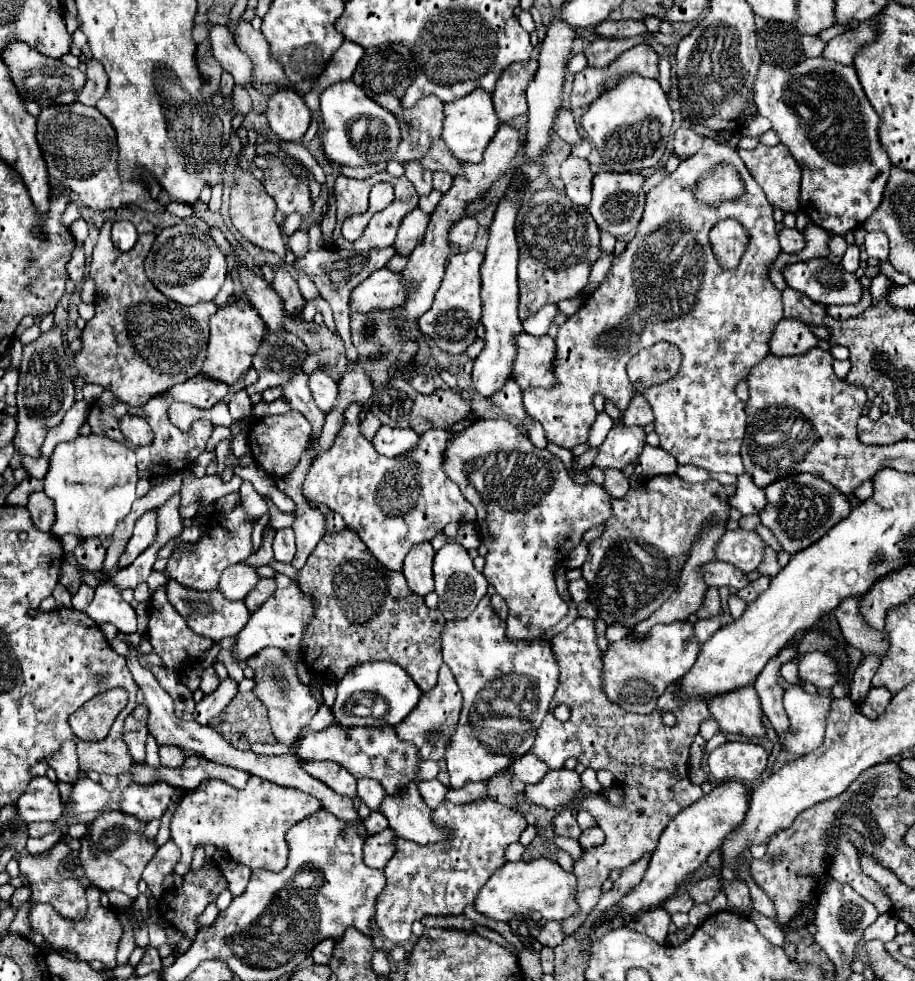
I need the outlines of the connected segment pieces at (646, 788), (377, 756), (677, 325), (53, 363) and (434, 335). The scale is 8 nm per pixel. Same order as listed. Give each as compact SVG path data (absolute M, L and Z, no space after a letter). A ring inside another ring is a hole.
M576 618L566 630L558 632L552 638L552 650L554 650L554 656L556 656L558 666L560 666L560 684L558 684L558 690L552 698L550 714L544 718L540 732L536 734L534 748L532 748L532 754L538 756L550 770L562 768L568 758L578 758L580 764L594 768L596 772L598 770L612 772L616 786L620 786L622 790L626 786L626 790L622 792L624 802L620 806L614 806L604 794L586 794L582 800L576 802L574 808L564 808L560 814L556 814L552 818L552 830L556 834L568 836L568 838L580 838L580 826L576 822L576 814L580 810L586 810L596 818L598 826L606 834L604 844L582 850L582 856L574 862L574 876L578 880L578 896L576 898L580 904L580 912L590 912L598 904L598 898L602 894L600 886L608 878L608 870L624 868L624 866L636 862L644 852L652 852L658 844L662 830L668 826L668 822L680 810L684 810L686 806L694 804L696 800L700 800L704 796L702 788L696 786L694 782L690 782L690 778L688 778L688 750L690 750L694 736L698 734L700 722L710 718L710 712L708 712L706 702L702 698L698 698L698 696L682 698L682 700L676 698L676 696L680 696L680 690L682 690L680 682L674 682L666 688L666 692L658 698L658 706L656 706L658 710L652 714L646 714L646 716L630 714L630 712L624 712L620 706L614 706L610 700L606 700L606 696L600 688L600 650L598 650L596 638L595 621L590 620L590 618ZM558 704L566 704L570 708L570 712L572 712L570 720L560 722L554 718L552 712ZM662 710L676 714L676 724L672 728L662 724L662 720L660 720Z
M328 726L322 732L310 732L306 738L300 742L298 748L298 758L308 758L308 760L332 760L350 770L352 776L356 778L374 778L378 780L386 794L400 792L410 780L414 780L418 756L416 756L416 746L404 744L394 732L394 728L388 726L378 726L378 728L338 728L338 726Z
M704 138L702 148L692 158L682 160L672 176L664 178L656 188L650 190L636 236L628 242L622 254L612 258L610 272L606 274L604 282L592 292L588 302L558 328L558 336L554 338L556 358L552 364L556 384L550 390L522 390L526 414L536 418L544 426L548 442L554 442L562 448L584 444L588 430L596 418L592 398L596 394L602 394L604 398L612 400L618 410L626 410L632 402L632 396L636 394L626 374L628 360L642 348L654 346L656 342L670 342L682 352L678 374L668 382L652 384L650 388L640 392L654 412L654 426L656 434L660 436L660 446L666 452L672 452L678 464L692 464L708 472L728 472L734 476L744 474L740 444L746 432L746 412L744 402L740 402L734 394L734 386L748 376L754 364L770 354L768 342L774 334L776 324L782 320L782 296L766 276L766 264L772 264L778 254L780 244L776 222L772 218L772 206L768 204L764 192L758 188L756 180L752 180L748 168L744 168L738 150L712 138ZM718 162L728 162L738 170L740 178L744 180L746 194L740 200L732 200L730 204L720 204L718 208L702 208L692 200L694 180L698 178L698 174L708 172ZM722 218L740 220L740 224L752 234L752 242L748 244L738 270L734 272L720 270L708 242L710 228Z
M58 326L40 334L34 342L24 346L20 380L16 392L18 406L18 432L16 432L16 450L32 458L40 458L40 446L52 426L58 426L64 414L74 406L74 384L70 372L70 356L66 352L64 334Z
M468 250L464 254L454 254L448 260L444 280L440 284L440 290L436 292L432 308L420 316L420 332L436 342L436 346L450 354L462 354L474 340L476 340L476 324L480 320L482 312L482 300L480 300L480 266L482 266L484 254L478 250Z

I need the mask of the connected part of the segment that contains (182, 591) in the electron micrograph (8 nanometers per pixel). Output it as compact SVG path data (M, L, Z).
M168 580L166 594L168 594L168 600L172 600L172 606L188 620L188 626L194 632L200 632L200 634L212 638L214 642L222 640L226 636L236 636L240 632L240 628L244 628L244 624L250 618L250 612L248 612L244 602L224 600L224 596L220 596L218 590L198 592L198 590L190 590L190 588L184 588L180 584L174 584L174 580Z

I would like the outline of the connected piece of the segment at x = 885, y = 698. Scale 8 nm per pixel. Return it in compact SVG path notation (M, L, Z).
M872 688L868 692L868 696L858 704L858 708L866 718L876 720L886 710L890 698L892 698L892 694L886 688Z

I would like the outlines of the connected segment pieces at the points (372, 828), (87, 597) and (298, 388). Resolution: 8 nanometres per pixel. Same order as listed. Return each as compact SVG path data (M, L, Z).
M372 812L364 820L364 826L366 826L366 832L368 834L378 834L378 832L382 832L382 830L388 828L388 820L382 816L382 812Z
M82 584L80 590L72 596L72 606L78 611L82 611L93 600L95 589L88 584Z
M294 374L292 382L286 382L280 386L282 388L282 394L284 398L290 400L292 408L302 412L304 416L308 416L308 422L312 424L312 430L316 436L316 432L320 432L322 424L324 424L324 412L320 412L312 400L312 394L310 394L310 388L308 388L308 376L306 374Z

